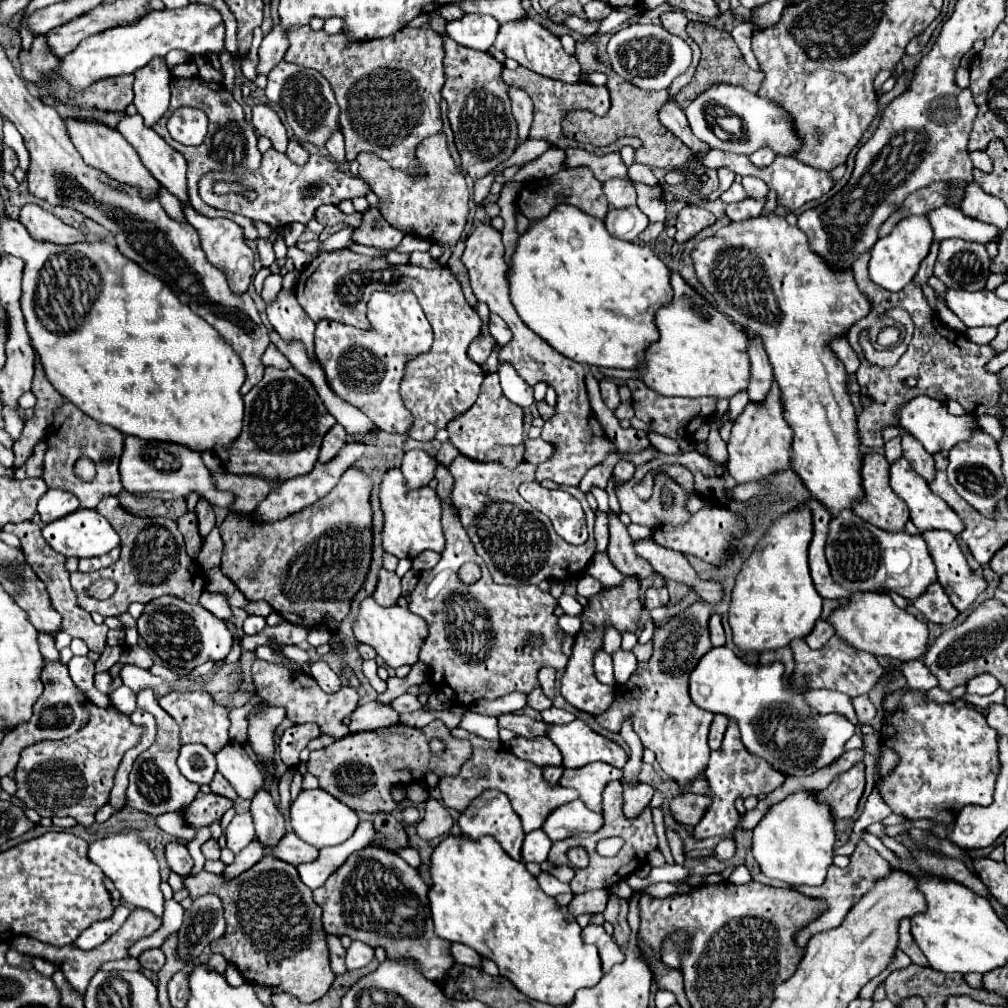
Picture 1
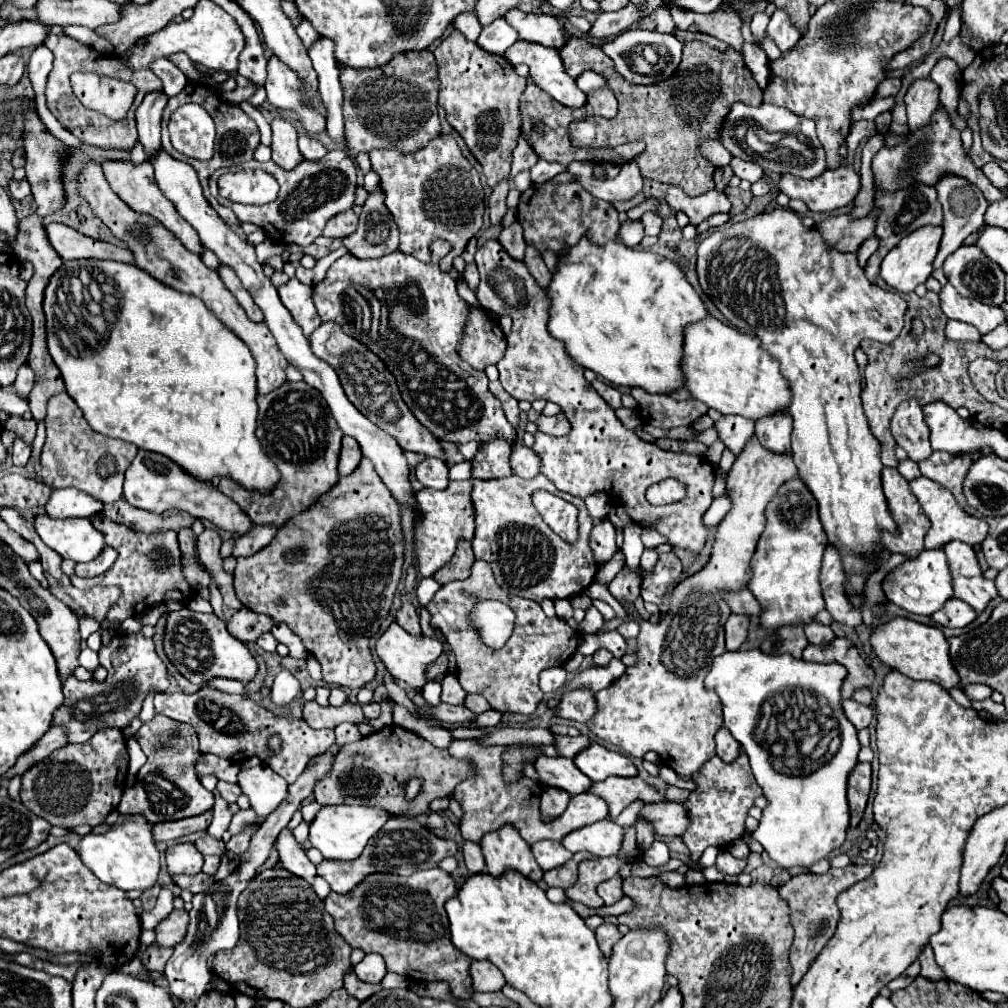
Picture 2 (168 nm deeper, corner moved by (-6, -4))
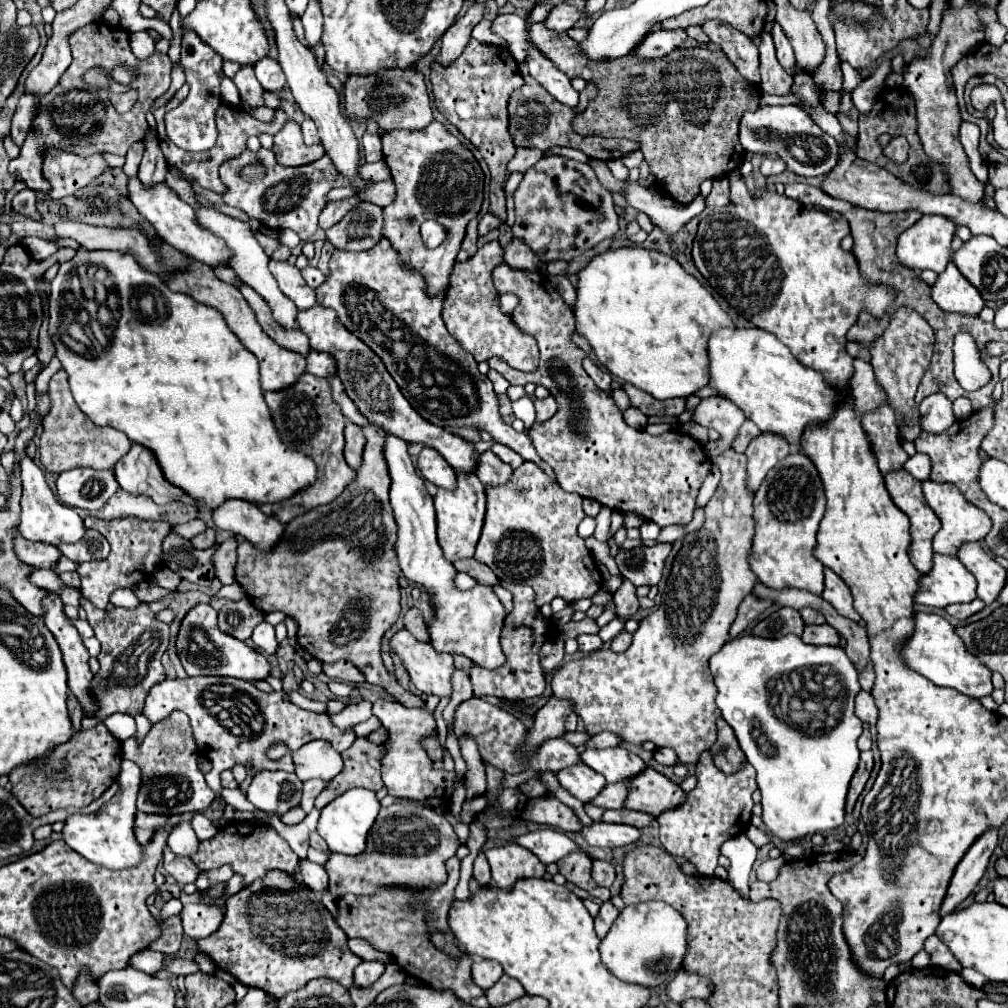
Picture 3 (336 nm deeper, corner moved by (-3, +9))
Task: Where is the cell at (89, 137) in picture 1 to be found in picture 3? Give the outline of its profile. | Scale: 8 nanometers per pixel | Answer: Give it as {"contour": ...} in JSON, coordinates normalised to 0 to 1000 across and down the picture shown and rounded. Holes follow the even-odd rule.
{"contour":[[[129,177],[127,190],[129,190],[129,198],[135,204],[135,208],[153,224],[155,232],[159,236],[163,236],[163,240],[167,240],[169,244],[173,244],[181,252],[185,252],[185,254],[188,254],[208,266],[214,266],[218,262],[226,264],[230,250],[224,246],[222,238],[214,236],[210,230],[202,228],[202,224],[198,224],[198,220],[194,220],[192,208],[185,200],[181,200],[177,196],[177,192],[173,188],[169,188],[163,181],[151,185],[151,188],[149,188],[149,187],[143,187],[137,177]]]}

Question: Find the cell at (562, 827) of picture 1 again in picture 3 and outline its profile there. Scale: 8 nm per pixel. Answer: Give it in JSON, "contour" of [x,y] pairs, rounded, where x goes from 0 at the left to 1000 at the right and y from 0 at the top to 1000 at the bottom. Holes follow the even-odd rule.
{"contour":[[[589,815],[587,819],[577,821],[575,827],[585,839],[597,839],[597,841],[627,839],[635,833],[633,821],[619,817],[601,817],[601,815]]]}

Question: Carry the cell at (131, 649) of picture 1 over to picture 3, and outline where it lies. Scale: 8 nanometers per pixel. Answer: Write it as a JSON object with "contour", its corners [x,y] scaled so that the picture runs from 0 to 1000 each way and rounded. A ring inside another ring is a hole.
{"contour":[[[79,593],[79,599],[85,605],[85,613],[100,639],[97,649],[99,667],[91,675],[91,688],[99,696],[97,714],[103,714],[113,706],[123,706],[129,710],[139,708],[147,685],[165,673],[159,653],[169,637],[169,621],[159,617],[143,597],[139,597],[135,603],[111,605],[93,603],[85,593]]]}

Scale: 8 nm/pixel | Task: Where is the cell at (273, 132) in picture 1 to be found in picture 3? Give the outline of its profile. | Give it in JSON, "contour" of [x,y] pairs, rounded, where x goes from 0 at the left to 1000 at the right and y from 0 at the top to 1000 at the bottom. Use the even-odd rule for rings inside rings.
{"contour":[[[292,119],[284,121],[284,125],[272,135],[270,151],[280,165],[302,165],[304,161],[313,161],[321,155],[321,147],[317,143],[302,143],[298,125]]]}

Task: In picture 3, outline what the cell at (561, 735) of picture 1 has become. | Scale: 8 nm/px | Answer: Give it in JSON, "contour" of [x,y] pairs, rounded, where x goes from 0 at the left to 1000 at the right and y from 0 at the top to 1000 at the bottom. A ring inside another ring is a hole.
{"contour":[[[613,740],[601,744],[581,744],[577,748],[577,756],[587,764],[595,766],[605,778],[625,774],[639,766],[641,758],[629,746]]]}

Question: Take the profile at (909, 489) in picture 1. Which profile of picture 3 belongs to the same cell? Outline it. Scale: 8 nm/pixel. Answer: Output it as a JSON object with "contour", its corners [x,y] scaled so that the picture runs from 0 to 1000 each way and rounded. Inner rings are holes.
{"contour":[[[921,476],[921,478],[915,480],[915,486],[917,486],[917,492],[919,492],[921,502],[929,508],[929,512],[935,518],[933,528],[927,532],[927,548],[948,554],[950,552],[950,544],[954,540],[976,536],[976,532],[982,528],[982,524],[984,524],[982,512],[974,504],[966,502],[964,498],[960,498],[952,490],[952,486],[948,482],[944,482],[944,480],[931,480],[931,478]]]}

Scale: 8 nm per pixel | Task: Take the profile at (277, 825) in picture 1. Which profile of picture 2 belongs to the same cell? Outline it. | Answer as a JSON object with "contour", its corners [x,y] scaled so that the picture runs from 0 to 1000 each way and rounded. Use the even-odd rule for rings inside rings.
{"contour":[[[283,820],[275,828],[273,842],[275,842],[277,854],[279,854],[279,858],[283,862],[287,862],[291,868],[301,870],[307,876],[311,874],[311,870],[313,870],[313,858],[307,854],[307,850],[299,842],[299,838],[295,836],[295,832],[291,830],[291,824],[287,820]]]}

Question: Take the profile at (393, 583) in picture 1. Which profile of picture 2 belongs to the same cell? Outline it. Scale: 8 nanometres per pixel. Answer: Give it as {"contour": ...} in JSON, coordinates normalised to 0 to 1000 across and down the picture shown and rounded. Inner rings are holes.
{"contour":[[[400,598],[398,604],[394,604],[392,614],[394,614],[394,618],[396,618],[402,626],[406,626],[408,630],[418,630],[416,610],[414,610],[414,604],[412,604],[408,598]]]}

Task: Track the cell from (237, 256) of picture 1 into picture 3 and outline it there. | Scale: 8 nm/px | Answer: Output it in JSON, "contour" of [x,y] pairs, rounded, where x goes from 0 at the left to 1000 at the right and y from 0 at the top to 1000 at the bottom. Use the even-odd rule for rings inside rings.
{"contour":[[[240,282],[238,284],[238,290],[240,294],[244,296],[244,300],[248,302],[248,306],[254,310],[254,315],[260,323],[260,327],[276,339],[276,343],[284,345],[284,347],[290,347],[290,349],[296,349],[300,351],[302,355],[308,351],[308,341],[306,341],[306,333],[298,327],[298,325],[282,325],[278,323],[272,315],[270,315],[270,310],[268,310],[268,304],[264,302],[264,298],[252,290],[248,284]]]}

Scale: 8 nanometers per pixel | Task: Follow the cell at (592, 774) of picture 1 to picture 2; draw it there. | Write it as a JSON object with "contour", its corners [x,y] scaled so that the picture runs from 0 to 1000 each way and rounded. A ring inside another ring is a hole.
{"contour":[[[606,771],[606,773],[600,773],[598,777],[588,777],[586,787],[600,793],[604,801],[602,813],[610,813],[630,793],[636,793],[640,797],[660,795],[660,791],[656,791],[648,781],[644,781],[634,771],[626,771],[626,773]]]}

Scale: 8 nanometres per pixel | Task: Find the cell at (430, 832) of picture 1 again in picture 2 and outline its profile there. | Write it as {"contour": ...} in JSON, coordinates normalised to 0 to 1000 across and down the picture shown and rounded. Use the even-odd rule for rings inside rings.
{"contour":[[[459,834],[457,844],[459,844],[461,858],[463,858],[465,866],[475,866],[475,864],[481,864],[481,852],[479,852],[477,842],[475,842],[475,838],[473,838],[473,836]]]}

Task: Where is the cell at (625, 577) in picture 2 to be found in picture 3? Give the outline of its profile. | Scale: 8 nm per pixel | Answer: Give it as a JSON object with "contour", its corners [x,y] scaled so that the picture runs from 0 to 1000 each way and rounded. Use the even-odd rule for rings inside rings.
{"contour":[[[623,575],[617,577],[615,585],[609,589],[609,607],[613,613],[629,611],[633,605],[633,593],[631,593],[631,581],[627,581]]]}

